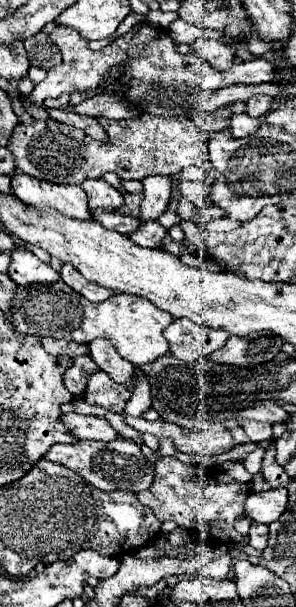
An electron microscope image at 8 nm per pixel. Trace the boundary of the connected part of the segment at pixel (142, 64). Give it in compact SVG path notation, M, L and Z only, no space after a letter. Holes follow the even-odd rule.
M147 22L135 24L127 34L115 38L109 46L105 46L99 52L93 52L87 40L67 26L55 26L49 38L59 46L63 62L49 70L45 80L35 86L29 98L23 98L23 102L29 102L33 106L41 106L45 98L59 98L63 92L99 90L103 94L115 94L125 102L131 102L141 114L161 118L195 118L199 114L199 108L193 106L193 102L199 96L199 92L217 92L233 84L263 84L277 80L277 66L265 58L253 58L245 64L233 64L229 70L219 72L193 54L181 56L167 30L149 26ZM119 64L123 66L123 74L131 76L129 82L121 82L119 78L107 78L111 68Z

